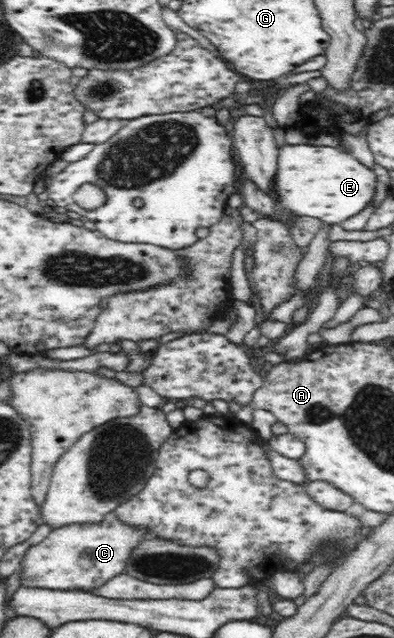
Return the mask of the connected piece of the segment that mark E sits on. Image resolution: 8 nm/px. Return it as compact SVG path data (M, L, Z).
M283 145L278 155L278 189L286 197L288 209L294 215L316 217L328 225L340 225L342 221L358 215L374 197L376 175L366 165L358 163L351 153L340 148L318 145Z

